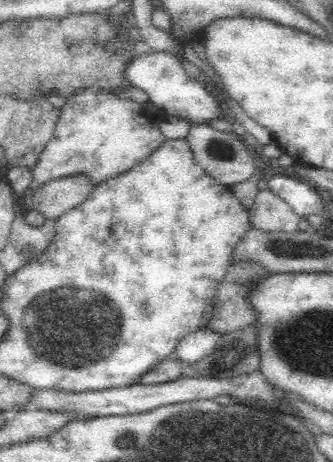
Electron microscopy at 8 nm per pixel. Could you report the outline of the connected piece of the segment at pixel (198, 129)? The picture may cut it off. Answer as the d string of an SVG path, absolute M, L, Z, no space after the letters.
M192 124L185 140L189 144L194 163L197 163L197 166L217 184L231 187L234 183L249 179L256 173L254 157L249 154L245 140L235 133L218 131L209 124Z

